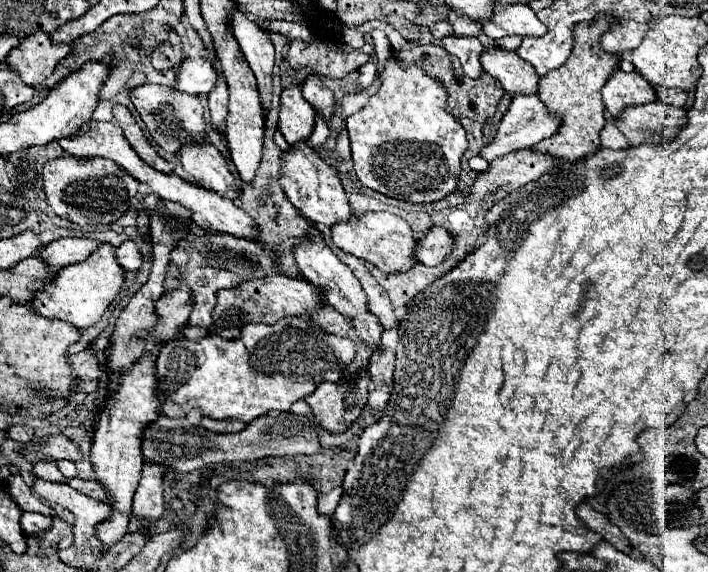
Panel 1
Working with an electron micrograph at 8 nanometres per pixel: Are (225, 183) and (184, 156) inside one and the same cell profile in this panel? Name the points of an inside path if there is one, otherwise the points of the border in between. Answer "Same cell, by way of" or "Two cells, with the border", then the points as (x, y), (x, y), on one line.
Same cell, by way of (205, 169)

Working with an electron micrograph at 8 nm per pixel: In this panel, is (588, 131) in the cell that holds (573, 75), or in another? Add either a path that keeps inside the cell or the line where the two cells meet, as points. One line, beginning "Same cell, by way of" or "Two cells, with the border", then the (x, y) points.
Same cell, by way of (578, 91), (587, 105), (587, 124)

